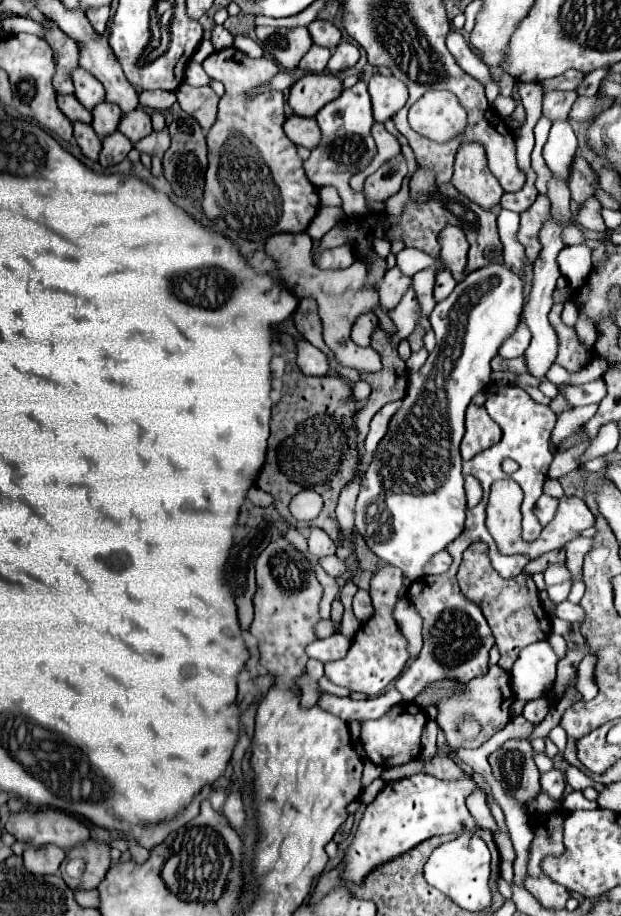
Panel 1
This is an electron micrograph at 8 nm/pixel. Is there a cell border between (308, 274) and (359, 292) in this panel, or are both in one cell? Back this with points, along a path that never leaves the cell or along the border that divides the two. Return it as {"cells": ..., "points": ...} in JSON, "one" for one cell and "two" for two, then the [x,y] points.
{"cells":"one","points":[[324,299]]}

